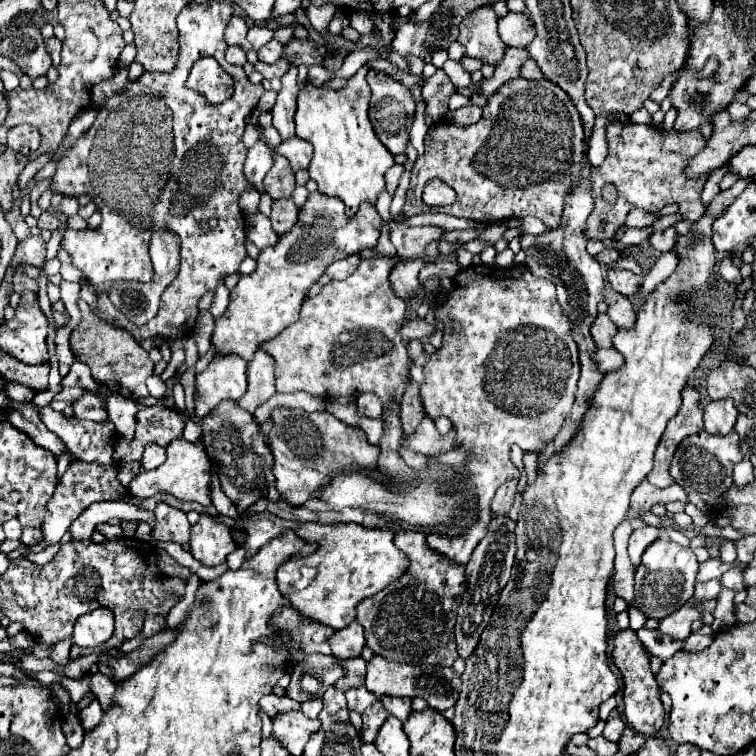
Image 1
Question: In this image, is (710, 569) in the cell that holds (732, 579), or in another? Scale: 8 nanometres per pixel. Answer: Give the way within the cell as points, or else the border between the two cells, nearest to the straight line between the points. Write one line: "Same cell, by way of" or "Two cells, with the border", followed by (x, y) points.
Two cells, with the border (720, 580), (720, 577), (726, 571), (728, 571), (728, 569), (733, 568), (733, 566)

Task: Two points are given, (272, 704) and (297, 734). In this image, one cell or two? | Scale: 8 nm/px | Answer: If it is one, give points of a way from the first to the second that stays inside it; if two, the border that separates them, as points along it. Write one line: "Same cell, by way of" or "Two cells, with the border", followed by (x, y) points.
Two cells, with the border (271, 718), (274, 718), (277, 714), (283, 712), (288, 712), (291, 710), (301, 710)

